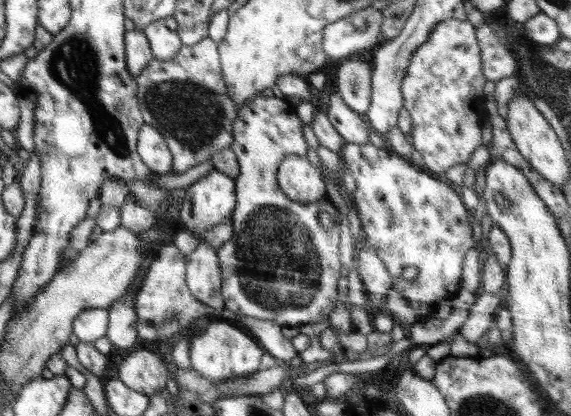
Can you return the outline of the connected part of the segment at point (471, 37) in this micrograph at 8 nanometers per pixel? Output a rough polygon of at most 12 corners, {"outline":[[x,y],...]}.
{"outline":[[447,18],[400,84],[431,173],[482,145],[481,48]]}

